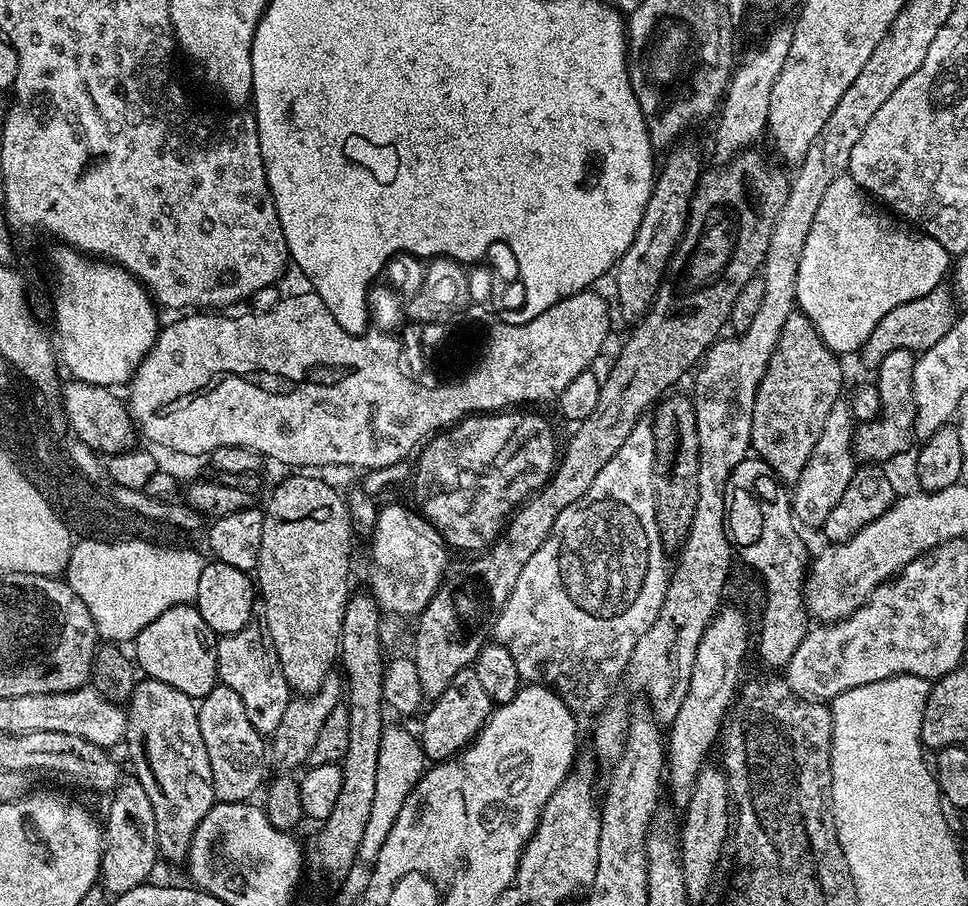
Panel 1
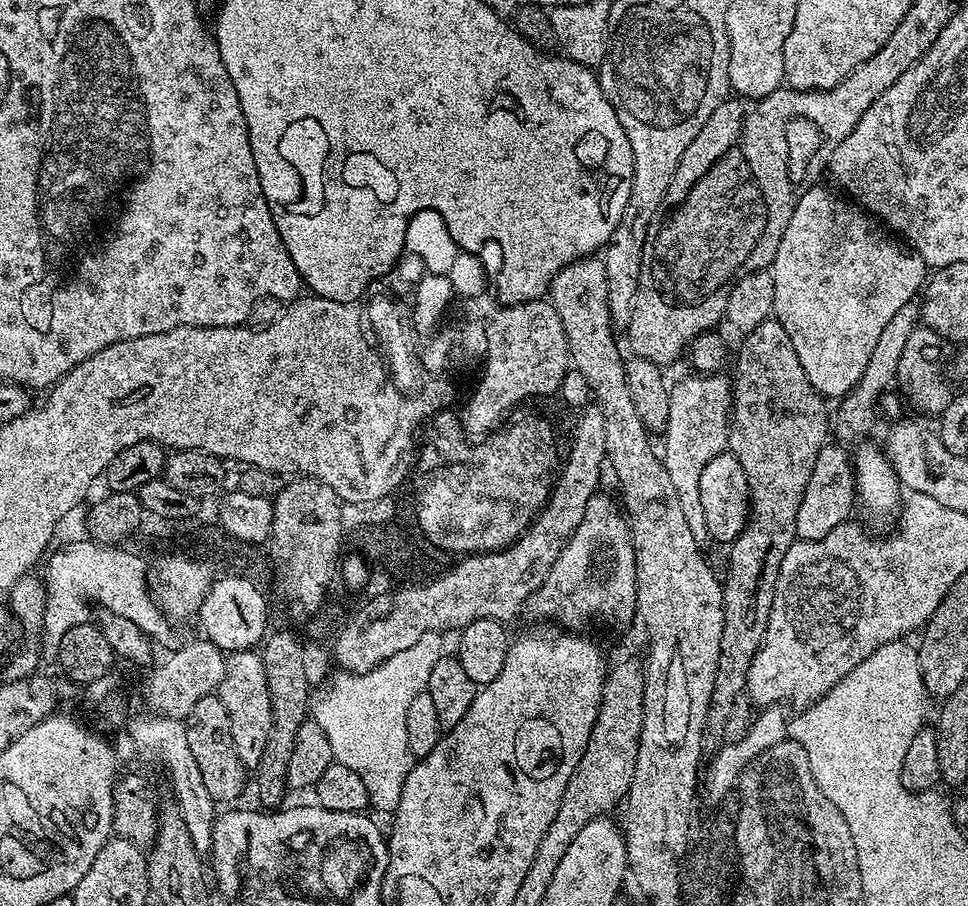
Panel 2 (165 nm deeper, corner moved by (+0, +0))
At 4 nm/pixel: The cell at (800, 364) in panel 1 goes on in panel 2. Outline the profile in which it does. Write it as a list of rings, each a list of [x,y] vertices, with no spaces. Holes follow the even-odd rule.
[[[775,318],[762,322],[762,326],[754,326],[754,330],[750,330],[743,337],[744,340],[740,344],[740,353],[736,356],[736,376],[734,375],[734,387],[732,390],[732,415],[728,426],[728,447],[727,451],[738,458],[738,462],[742,462],[742,470],[746,472],[746,480],[748,482],[748,494],[750,497],[750,515],[748,517],[748,525],[742,530],[742,534],[738,539],[733,540],[728,552],[728,573],[723,573],[722,583],[724,586],[724,621],[722,622],[722,642],[718,646],[718,670],[714,674],[714,690],[710,694],[710,707],[708,707],[708,717],[706,718],[706,726],[704,727],[705,737],[709,741],[719,741],[720,735],[724,732],[724,727],[728,724],[728,719],[732,716],[732,707],[736,704],[736,699],[741,695],[745,695],[748,687],[748,675],[750,674],[750,666],[754,654],[759,650],[762,638],[766,634],[766,626],[770,622],[770,610],[774,606],[774,592],[778,586],[778,574],[782,570],[782,560],[786,558],[786,550],[790,550],[790,546],[796,543],[798,537],[795,528],[795,519],[798,517],[798,508],[802,504],[803,494],[806,493],[806,484],[810,480],[810,474],[813,473],[814,462],[819,451],[829,443],[830,440],[830,410],[826,405],[825,397],[814,390],[814,386],[810,386],[810,382],[806,378],[806,370],[802,370],[802,362],[798,362],[798,354],[794,354],[794,342],[790,342],[790,334],[786,334],[786,330]]]

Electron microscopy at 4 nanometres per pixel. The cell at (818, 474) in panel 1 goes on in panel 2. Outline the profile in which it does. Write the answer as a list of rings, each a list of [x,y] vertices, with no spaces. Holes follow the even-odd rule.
[[[916,300],[906,302],[906,306],[901,306],[895,313],[894,318],[890,318],[890,323],[882,329],[882,335],[878,337],[878,342],[874,346],[874,354],[870,354],[870,362],[866,362],[866,370],[862,370],[862,378],[852,387],[851,392],[847,392],[839,401],[838,412],[834,414],[834,434],[839,441],[849,444],[863,439],[872,428],[878,416],[880,408],[880,397],[885,395],[893,387],[896,371],[898,370],[898,358],[902,355],[902,349],[906,347],[906,341],[910,339],[910,334],[921,323],[920,304]]]

